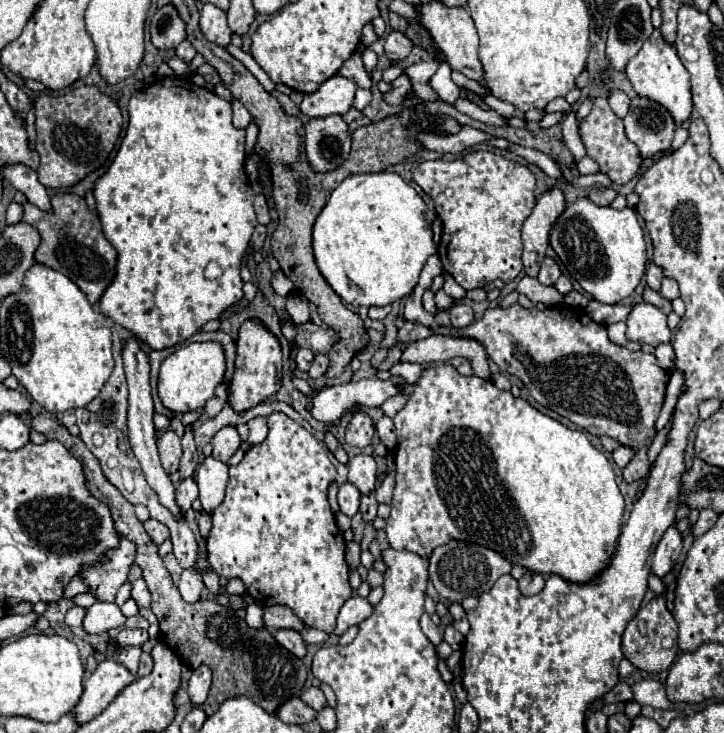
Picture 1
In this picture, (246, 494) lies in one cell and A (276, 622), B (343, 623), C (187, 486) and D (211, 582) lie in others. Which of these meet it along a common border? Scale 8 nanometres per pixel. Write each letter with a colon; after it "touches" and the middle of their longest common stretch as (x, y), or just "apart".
A: touches (290, 609)
B: touches (339, 611)
C: apart
D: touches (215, 571)

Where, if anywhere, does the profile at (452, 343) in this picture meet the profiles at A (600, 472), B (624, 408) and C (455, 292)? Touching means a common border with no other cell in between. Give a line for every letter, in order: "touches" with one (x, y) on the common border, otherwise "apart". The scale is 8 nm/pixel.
A: touches (480, 377)
B: touches (454, 337)
C: apart

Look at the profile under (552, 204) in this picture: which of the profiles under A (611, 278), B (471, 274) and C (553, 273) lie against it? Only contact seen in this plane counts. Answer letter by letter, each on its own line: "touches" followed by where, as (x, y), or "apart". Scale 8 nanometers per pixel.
A: touches (554, 224)
B: touches (521, 235)
C: touches (539, 266)

